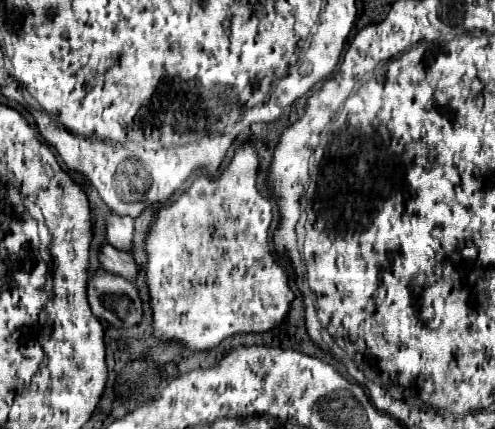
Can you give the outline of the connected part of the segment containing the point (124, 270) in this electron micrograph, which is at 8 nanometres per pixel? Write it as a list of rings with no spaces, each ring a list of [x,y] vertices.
[[[102,243],[100,245],[100,263],[106,271],[114,273],[114,275],[122,275],[128,281],[136,279],[136,267],[134,267],[134,259],[128,251],[120,251],[116,247],[112,247],[110,243]]]

